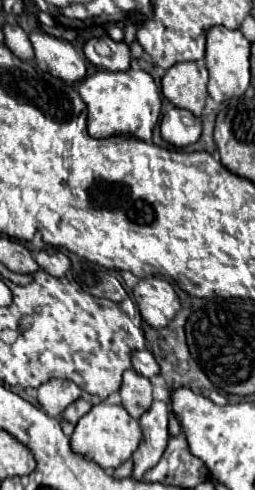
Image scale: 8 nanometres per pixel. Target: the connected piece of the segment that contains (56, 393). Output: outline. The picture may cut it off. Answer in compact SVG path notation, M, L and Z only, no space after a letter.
M51 378L37 388L37 402L49 416L61 416L77 398L81 398L81 388L63 378Z

